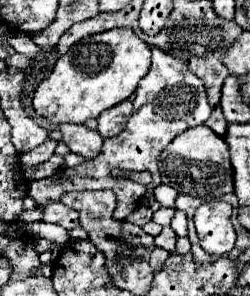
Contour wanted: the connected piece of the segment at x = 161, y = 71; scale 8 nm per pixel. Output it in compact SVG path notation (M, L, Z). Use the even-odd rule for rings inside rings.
M155 46L151 50L153 50L151 70L141 78L139 88L135 90L133 114L125 130L113 138L105 138L103 150L97 158L85 160L77 168L63 168L59 170L59 174L55 172L49 178L29 182L29 196L37 204L45 204L47 200L59 200L69 190L111 190L117 196L117 208L113 212L113 218L125 220L143 202L147 190L153 190L161 184L159 154L175 136L193 126L201 126L209 118L211 106L207 102L205 84L193 72L189 72L185 62L169 56L167 52ZM113 168L149 170L153 174L153 182L149 186L143 186L131 182L129 178L113 178L109 176L109 170Z

